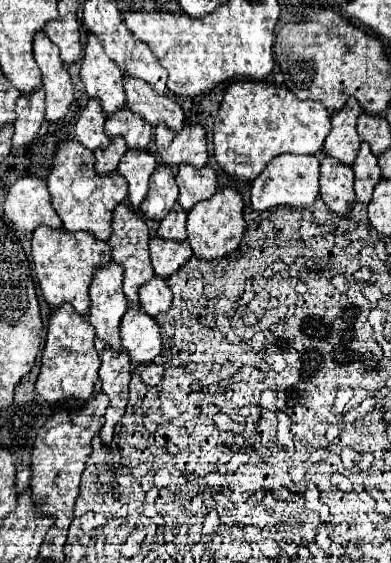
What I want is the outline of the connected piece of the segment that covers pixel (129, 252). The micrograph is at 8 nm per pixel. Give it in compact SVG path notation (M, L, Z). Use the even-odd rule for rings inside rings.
M119 203L113 211L113 233L109 237L109 245L113 251L113 261L121 263L125 267L125 279L123 279L123 289L125 295L129 299L129 307L137 307L139 299L137 299L137 291L143 283L147 283L147 279L153 277L153 265L149 259L149 229L145 219L141 217L139 211L135 211L133 207L129 207L127 203Z

